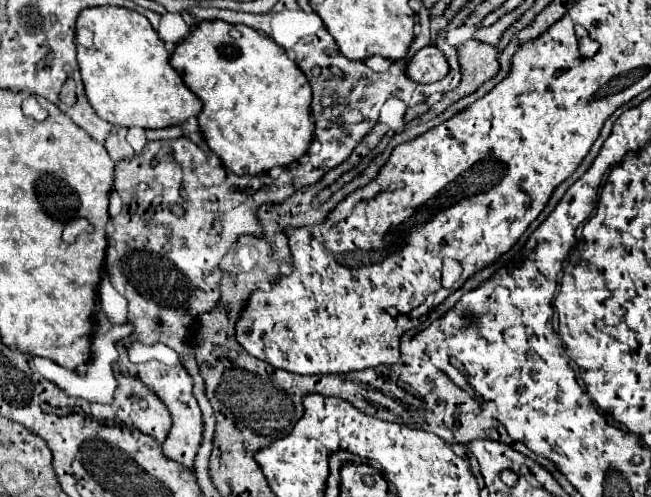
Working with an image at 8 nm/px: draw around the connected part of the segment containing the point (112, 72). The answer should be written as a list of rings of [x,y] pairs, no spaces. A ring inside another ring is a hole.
[[[100,6],[100,8],[86,8],[80,12],[76,22],[78,28],[88,28],[94,34],[94,44],[90,48],[78,46],[78,64],[80,74],[86,86],[86,96],[96,110],[96,114],[116,126],[132,128],[168,128],[186,122],[190,116],[198,116],[202,110],[202,102],[196,94],[192,94],[176,70],[170,66],[170,52],[166,50],[164,42],[160,40],[158,32],[152,28],[146,16],[118,6]]]

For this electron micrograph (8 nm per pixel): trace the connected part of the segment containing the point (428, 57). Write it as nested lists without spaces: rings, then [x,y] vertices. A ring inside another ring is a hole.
[[[426,46],[420,52],[416,52],[416,56],[410,60],[408,64],[408,76],[414,82],[438,82],[442,80],[446,74],[450,72],[448,66],[448,58],[444,56],[444,52],[440,52],[436,46]]]

